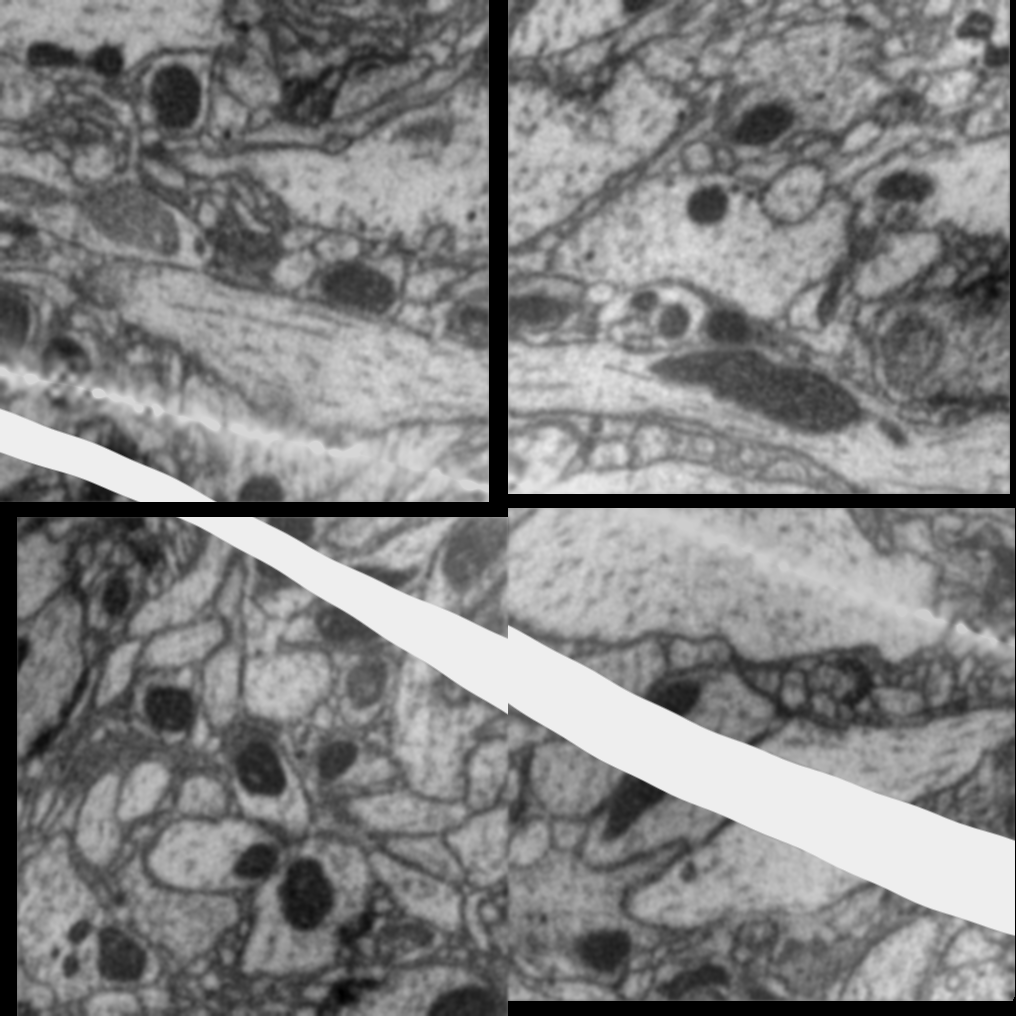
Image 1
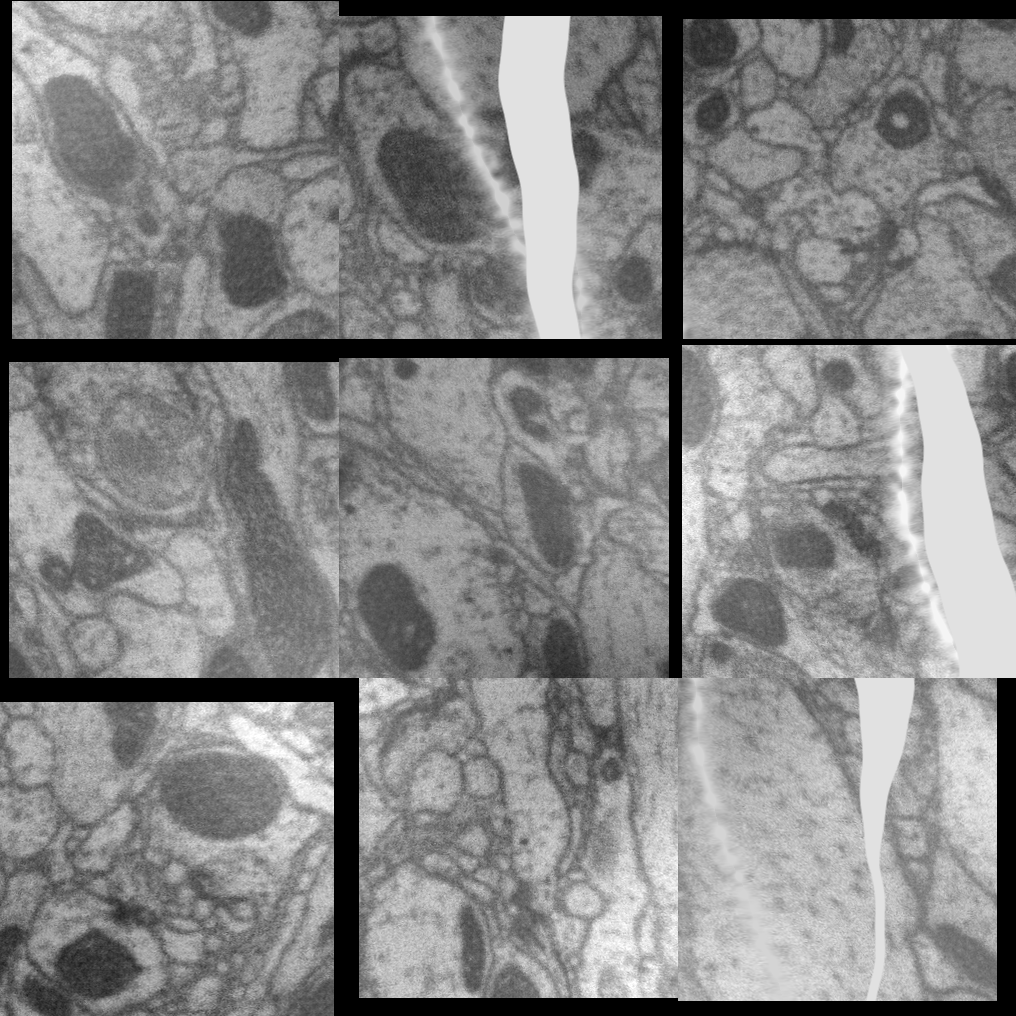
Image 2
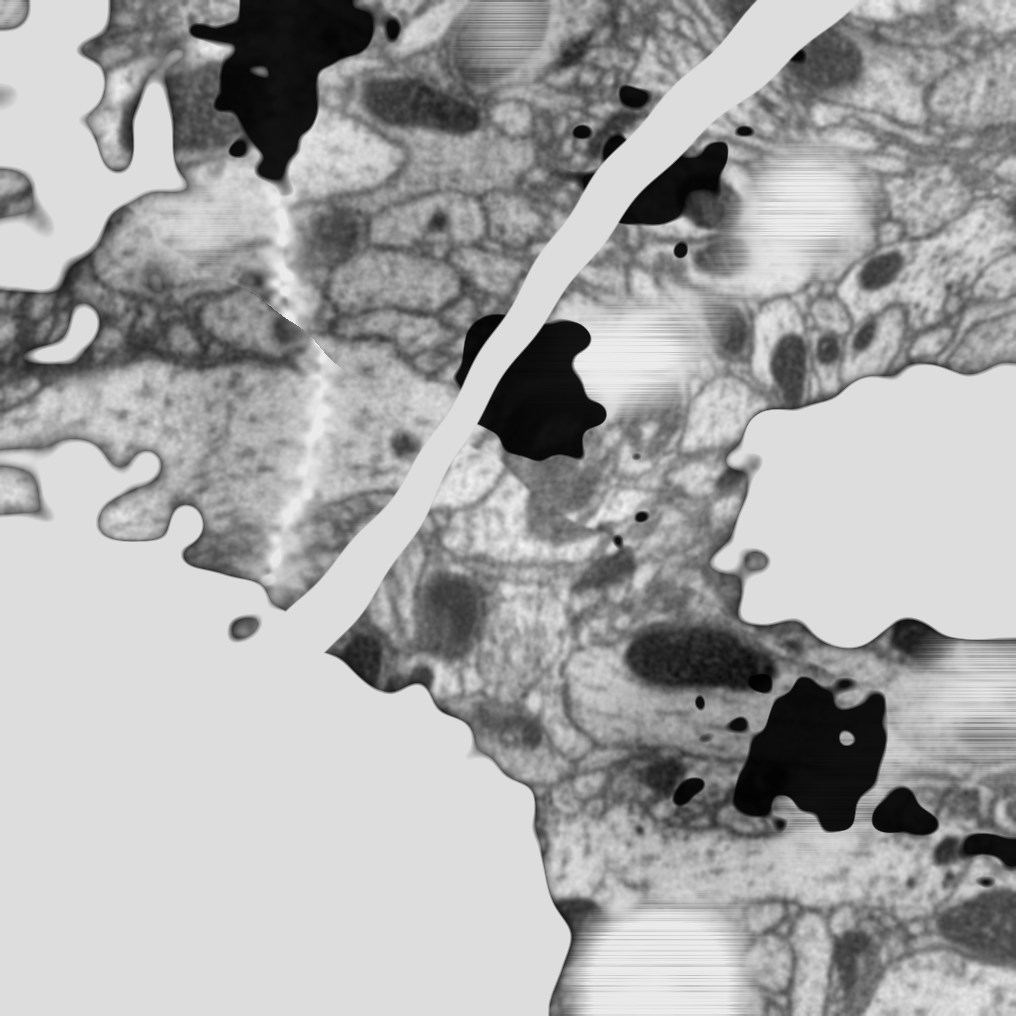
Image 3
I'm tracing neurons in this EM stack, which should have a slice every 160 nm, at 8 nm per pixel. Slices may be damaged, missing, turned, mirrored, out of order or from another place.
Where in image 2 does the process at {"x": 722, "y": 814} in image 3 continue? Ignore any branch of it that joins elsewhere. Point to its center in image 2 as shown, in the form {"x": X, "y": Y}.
{"x": 559, "y": 746}

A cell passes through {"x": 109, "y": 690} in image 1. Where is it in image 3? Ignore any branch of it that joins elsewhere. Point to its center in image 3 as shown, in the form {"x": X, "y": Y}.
{"x": 930, "y": 343}

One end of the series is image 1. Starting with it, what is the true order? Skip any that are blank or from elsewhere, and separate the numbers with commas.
1, 2, 3

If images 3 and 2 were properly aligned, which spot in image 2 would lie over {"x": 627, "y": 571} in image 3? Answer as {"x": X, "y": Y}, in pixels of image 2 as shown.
{"x": 385, "y": 276}

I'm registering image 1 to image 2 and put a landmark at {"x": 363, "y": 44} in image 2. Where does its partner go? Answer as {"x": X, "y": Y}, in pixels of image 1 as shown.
{"x": 609, "y": 441}

